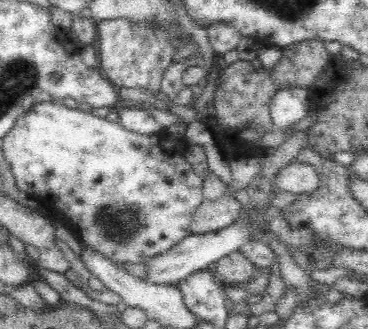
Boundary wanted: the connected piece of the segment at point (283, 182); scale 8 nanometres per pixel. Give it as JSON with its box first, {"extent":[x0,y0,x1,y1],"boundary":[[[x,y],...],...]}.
{"extent":[273,160,319,193],"boundary":[[[293,160],[283,169],[279,169],[273,182],[279,190],[289,193],[312,192],[317,189],[319,174],[317,174],[317,169],[309,163]]]}

